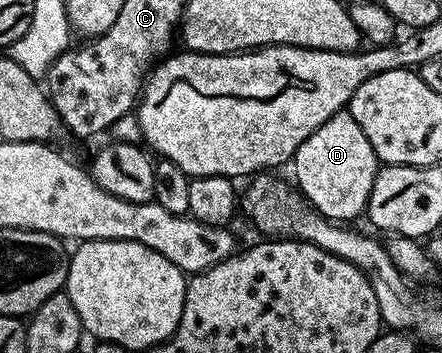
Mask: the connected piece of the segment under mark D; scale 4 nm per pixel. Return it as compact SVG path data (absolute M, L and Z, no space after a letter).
M347 111L336 113L302 147L298 147L294 158L296 181L304 198L312 208L333 223L352 223L356 216L368 207L370 187L374 187L378 162L370 139L366 139L362 127L354 123L354 115Z

